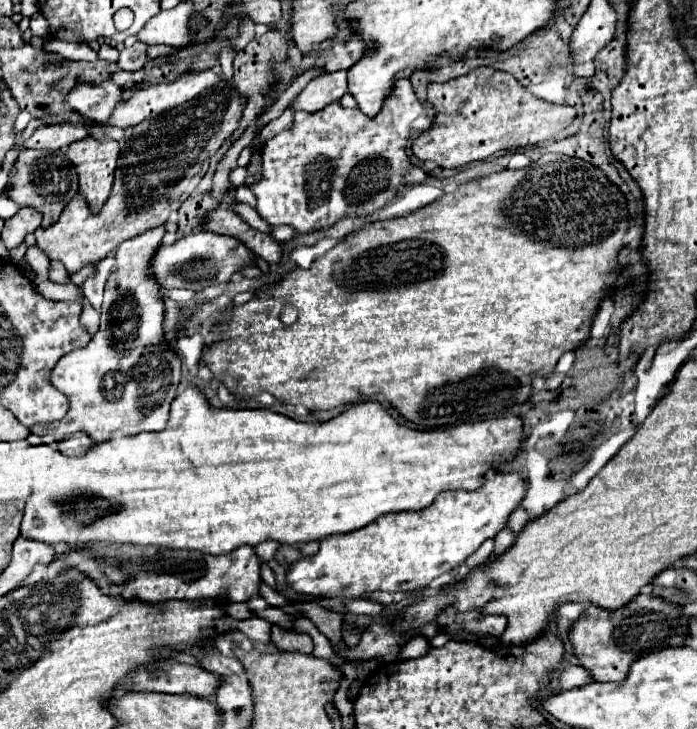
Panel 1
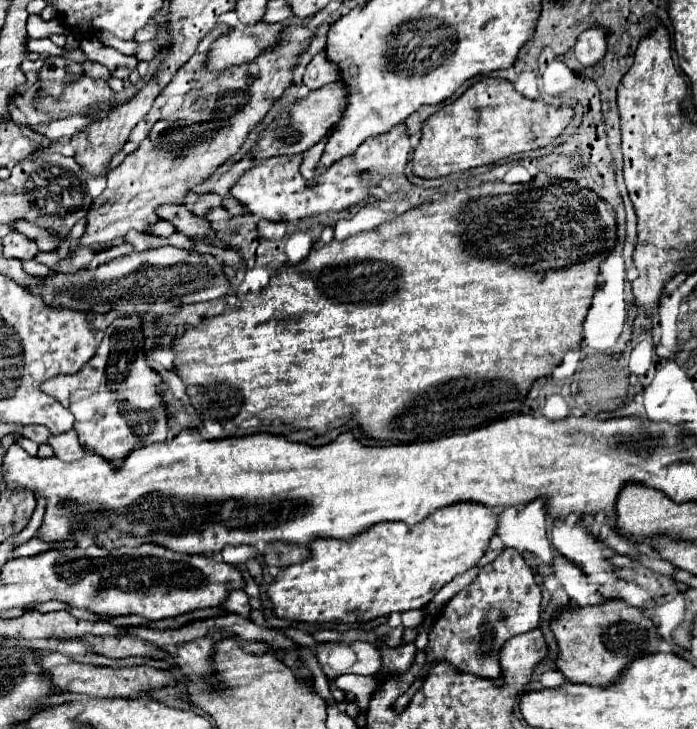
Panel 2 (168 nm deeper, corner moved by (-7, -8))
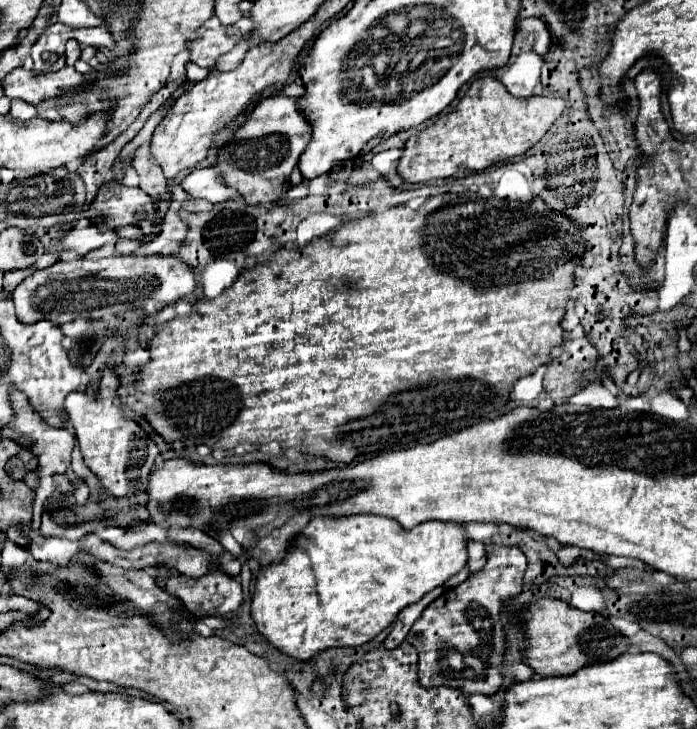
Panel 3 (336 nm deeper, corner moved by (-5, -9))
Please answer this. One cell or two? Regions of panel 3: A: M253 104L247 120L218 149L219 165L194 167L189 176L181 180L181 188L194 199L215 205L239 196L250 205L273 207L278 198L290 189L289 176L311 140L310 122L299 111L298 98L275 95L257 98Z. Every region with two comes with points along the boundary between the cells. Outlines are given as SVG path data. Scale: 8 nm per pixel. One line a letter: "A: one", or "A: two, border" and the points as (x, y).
A: two, border (217, 166), (221, 180), (231, 186), (238, 195)

